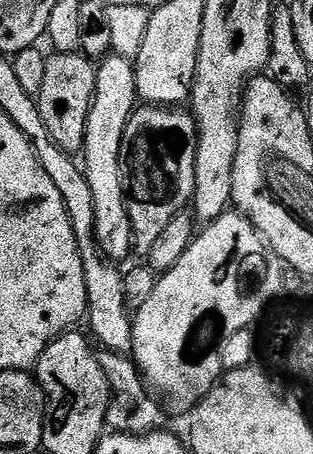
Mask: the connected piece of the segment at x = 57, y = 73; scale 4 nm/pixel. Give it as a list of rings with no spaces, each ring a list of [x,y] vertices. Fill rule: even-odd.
[[[78,52],[75,54],[50,53],[45,60],[45,71],[43,72],[43,84],[36,94],[39,116],[43,116],[43,124],[47,126],[47,132],[68,152],[80,151],[85,144],[85,125],[89,115],[89,104],[93,98],[95,84],[97,83],[97,66],[86,55]]]

